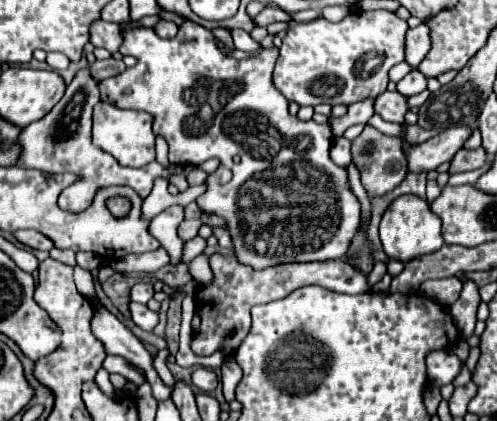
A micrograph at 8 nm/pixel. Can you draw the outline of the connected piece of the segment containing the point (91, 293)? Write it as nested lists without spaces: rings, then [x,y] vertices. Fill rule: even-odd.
[[[74,267],[74,279],[76,279],[76,287],[78,287],[78,291],[80,291],[82,295],[86,295],[86,297],[98,301],[96,291],[94,291],[94,279],[92,279],[90,271],[86,271],[86,269],[82,269],[82,271],[84,271],[84,273],[80,273],[80,269],[76,271],[76,267]]]

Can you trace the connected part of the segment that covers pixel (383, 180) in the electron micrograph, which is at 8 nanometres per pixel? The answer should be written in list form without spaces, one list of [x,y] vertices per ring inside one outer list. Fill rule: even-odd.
[[[402,123],[402,133],[398,137],[390,137],[380,133],[378,129],[366,125],[364,131],[352,141],[352,161],[362,173],[362,185],[368,191],[368,195],[380,197],[398,187],[406,173],[408,173],[408,161],[404,155],[404,141],[406,141],[406,123]]]

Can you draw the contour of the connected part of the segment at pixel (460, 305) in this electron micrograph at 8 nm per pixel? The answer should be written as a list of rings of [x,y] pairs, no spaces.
[[[472,281],[464,283],[464,289],[460,293],[460,299],[454,303],[454,307],[450,309],[450,315],[456,323],[456,327],[460,329],[460,333],[464,337],[470,337],[474,333],[474,325],[476,325],[476,309],[480,303],[480,295],[478,295],[478,287]]]

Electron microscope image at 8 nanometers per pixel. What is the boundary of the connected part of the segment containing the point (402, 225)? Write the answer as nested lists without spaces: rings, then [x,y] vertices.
[[[400,195],[392,205],[386,209],[382,215],[380,223],[380,241],[382,249],[390,259],[398,259],[402,263],[412,261],[416,257],[422,257],[426,253],[434,253],[442,247],[442,237],[440,237],[440,221],[438,217],[430,211],[428,203],[416,195]]]

